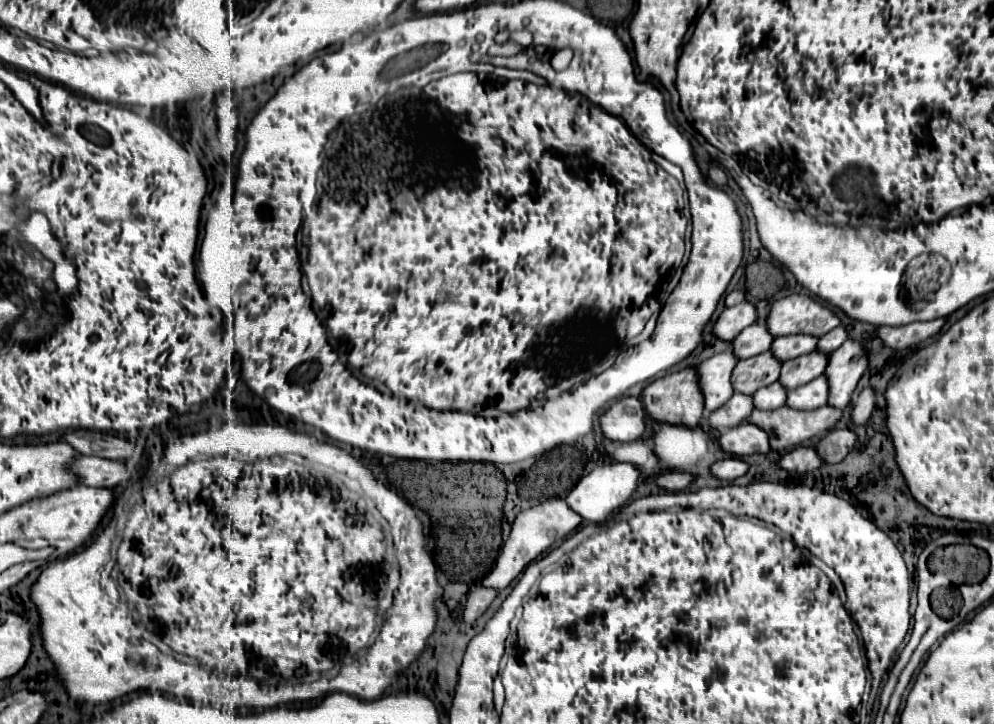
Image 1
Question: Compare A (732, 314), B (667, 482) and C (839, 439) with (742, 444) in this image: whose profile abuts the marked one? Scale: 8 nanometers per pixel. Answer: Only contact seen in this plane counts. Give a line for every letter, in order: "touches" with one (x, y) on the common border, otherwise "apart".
A: apart
B: apart
C: apart

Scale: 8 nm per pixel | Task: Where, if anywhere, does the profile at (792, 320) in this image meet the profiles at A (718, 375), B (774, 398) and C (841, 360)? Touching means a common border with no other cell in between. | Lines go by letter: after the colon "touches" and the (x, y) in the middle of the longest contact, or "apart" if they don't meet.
A: apart
B: apart
C: apart

